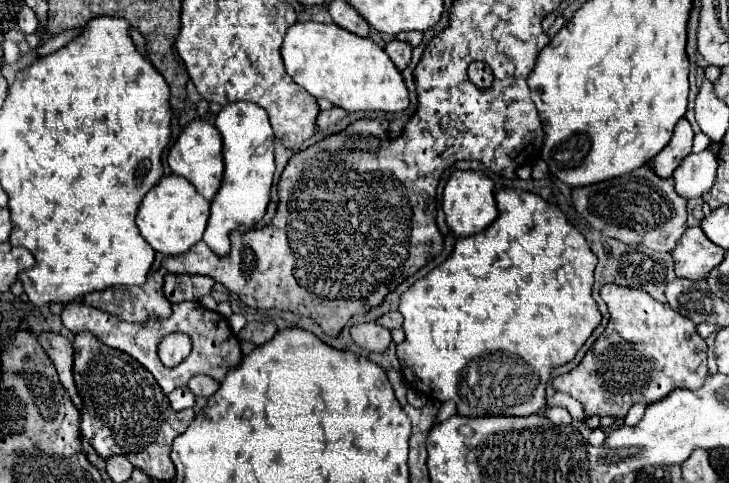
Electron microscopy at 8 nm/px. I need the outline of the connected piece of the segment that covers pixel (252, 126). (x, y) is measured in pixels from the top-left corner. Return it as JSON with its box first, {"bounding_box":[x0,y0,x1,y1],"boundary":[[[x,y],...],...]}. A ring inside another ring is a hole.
{"bounding_box":[204,102,274,256],"boundary":[[[254,102],[226,104],[218,112],[214,126],[218,128],[224,142],[224,180],[212,202],[212,214],[204,232],[204,242],[216,256],[228,256],[228,234],[232,230],[250,230],[266,214],[274,174],[274,132],[266,110]]]}

